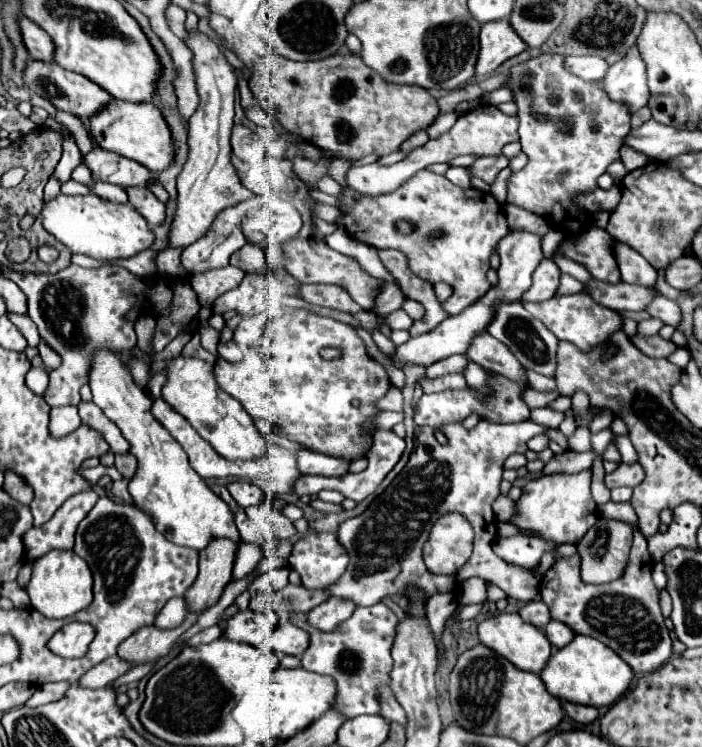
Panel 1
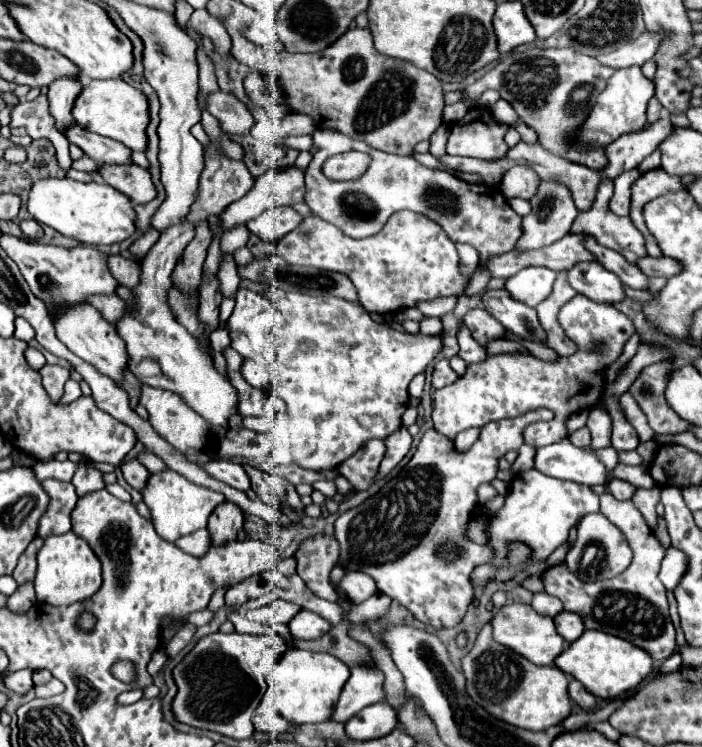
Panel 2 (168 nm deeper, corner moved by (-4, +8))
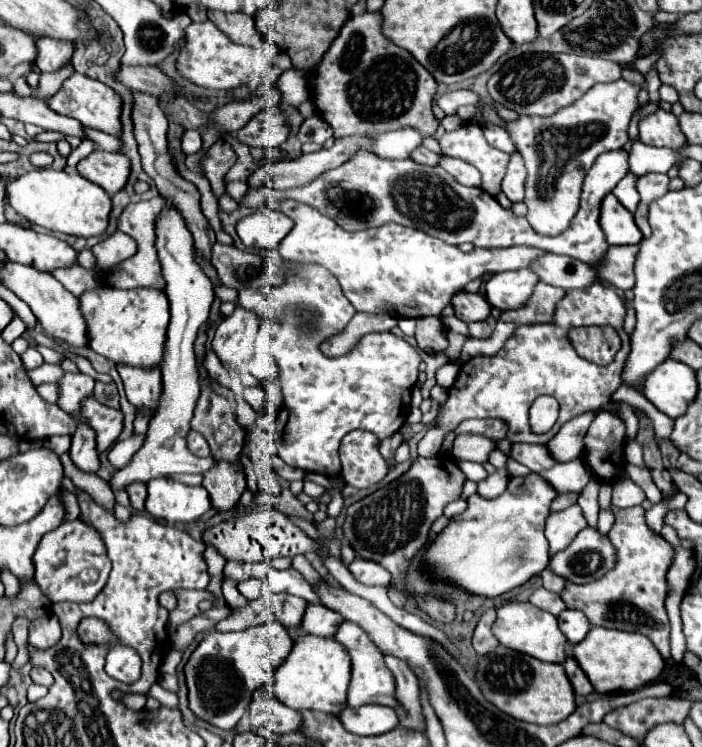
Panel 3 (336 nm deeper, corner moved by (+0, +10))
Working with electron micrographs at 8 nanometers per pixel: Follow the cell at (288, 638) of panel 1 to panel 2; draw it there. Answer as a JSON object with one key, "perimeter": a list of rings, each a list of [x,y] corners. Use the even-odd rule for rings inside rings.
{"perimeter":[[[300,610],[300,612],[294,616],[294,620],[290,620],[288,628],[290,628],[290,634],[292,634],[294,638],[316,640],[316,638],[320,638],[322,634],[326,634],[326,632],[332,628],[332,624],[330,624],[326,618],[322,618],[320,614],[316,614],[316,612]]]}

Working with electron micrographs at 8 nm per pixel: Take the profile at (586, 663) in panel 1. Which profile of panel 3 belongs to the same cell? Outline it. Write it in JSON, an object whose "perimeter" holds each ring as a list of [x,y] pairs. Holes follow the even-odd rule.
{"perimeter":[[[590,628],[588,636],[574,646],[572,656],[576,658],[578,666],[584,670],[598,694],[634,692],[644,684],[654,682],[664,670],[664,660],[660,652],[644,634],[630,634],[608,628]]]}

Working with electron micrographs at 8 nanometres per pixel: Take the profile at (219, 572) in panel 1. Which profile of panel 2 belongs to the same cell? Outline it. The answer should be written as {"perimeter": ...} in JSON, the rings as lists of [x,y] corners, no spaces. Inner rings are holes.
{"perimeter":[[[228,500],[218,504],[208,520],[212,546],[220,546],[220,544],[234,540],[242,528],[242,524],[244,524],[244,512],[236,504],[232,504]]]}

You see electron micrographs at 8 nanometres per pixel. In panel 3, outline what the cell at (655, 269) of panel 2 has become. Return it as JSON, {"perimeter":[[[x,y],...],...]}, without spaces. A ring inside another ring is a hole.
{"perimeter":[[[610,246],[604,258],[604,264],[598,266],[600,278],[612,282],[620,290],[634,286],[634,262],[638,246]]]}

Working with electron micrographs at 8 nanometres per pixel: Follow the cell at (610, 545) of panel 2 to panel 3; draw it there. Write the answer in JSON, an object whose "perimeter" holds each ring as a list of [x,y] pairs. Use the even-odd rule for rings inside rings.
{"perimeter":[[[586,526],[566,550],[550,560],[550,570],[574,584],[588,584],[600,580],[612,562],[616,562],[616,550],[612,550],[608,536]]]}

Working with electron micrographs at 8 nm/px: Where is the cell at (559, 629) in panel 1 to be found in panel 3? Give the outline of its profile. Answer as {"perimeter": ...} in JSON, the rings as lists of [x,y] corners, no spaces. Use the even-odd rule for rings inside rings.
{"perimeter":[[[564,610],[558,616],[558,624],[570,644],[578,644],[590,630],[590,622],[580,610]]]}

